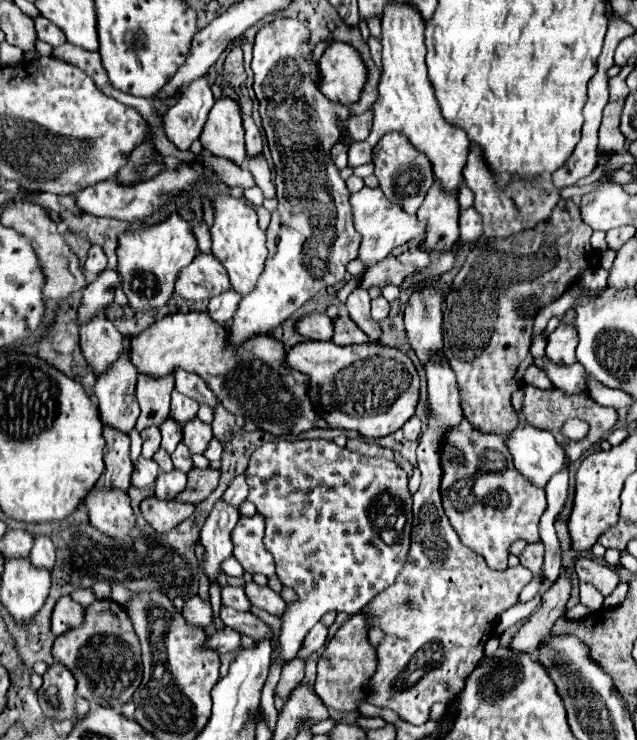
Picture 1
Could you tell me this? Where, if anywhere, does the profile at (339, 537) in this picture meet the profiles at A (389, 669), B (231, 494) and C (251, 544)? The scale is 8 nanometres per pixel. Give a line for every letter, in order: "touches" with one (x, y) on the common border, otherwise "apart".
A: touches (405, 559)
B: touches (247, 484)
C: touches (264, 542)

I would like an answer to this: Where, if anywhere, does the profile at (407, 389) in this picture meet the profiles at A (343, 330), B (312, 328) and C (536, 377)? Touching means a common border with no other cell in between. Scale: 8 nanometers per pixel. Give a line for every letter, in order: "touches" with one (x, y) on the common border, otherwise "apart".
A: touches (348, 344)
B: touches (320, 340)
C: apart

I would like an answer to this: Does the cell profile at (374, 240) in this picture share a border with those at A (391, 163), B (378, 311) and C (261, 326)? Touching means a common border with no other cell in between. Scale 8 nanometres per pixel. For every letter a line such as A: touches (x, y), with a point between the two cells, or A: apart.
A: touches (394, 202)
B: apart
C: touches (354, 226)

